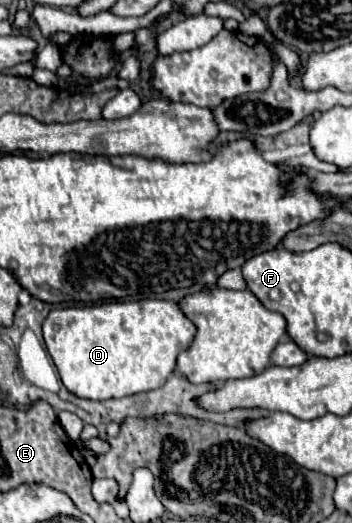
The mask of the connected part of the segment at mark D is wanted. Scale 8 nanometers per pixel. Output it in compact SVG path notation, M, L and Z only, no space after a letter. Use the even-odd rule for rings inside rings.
M145 298L52 309L42 333L64 387L76 397L102 401L158 389L172 375L178 353L192 343L196 327L174 301Z

